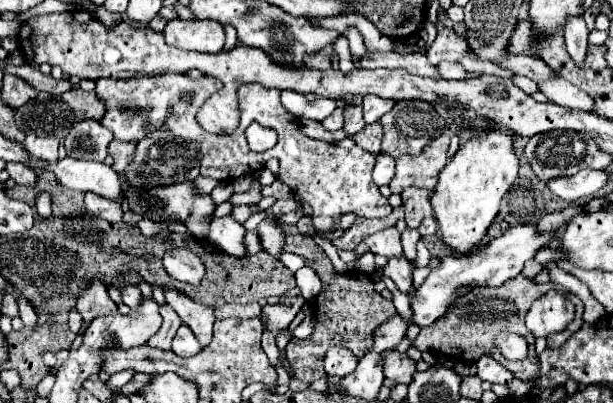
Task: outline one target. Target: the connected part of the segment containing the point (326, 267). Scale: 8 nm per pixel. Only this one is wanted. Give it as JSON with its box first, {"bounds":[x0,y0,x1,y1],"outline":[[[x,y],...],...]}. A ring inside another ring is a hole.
{"bounds":[283,226,397,382],"outline":[[[283,226],[285,230],[285,252],[301,254],[309,260],[315,260],[315,272],[319,274],[323,288],[315,296],[315,316],[319,320],[315,332],[305,340],[291,340],[285,348],[287,360],[289,360],[289,376],[303,380],[303,382],[315,382],[325,376],[323,368],[323,356],[329,346],[347,346],[357,358],[363,358],[365,352],[373,348],[373,334],[375,330],[387,322],[391,316],[397,314],[393,300],[383,298],[381,294],[373,292],[373,280],[359,272],[347,272],[337,274],[327,254],[321,250],[321,246],[315,244],[313,238],[301,236],[297,226]]]}

